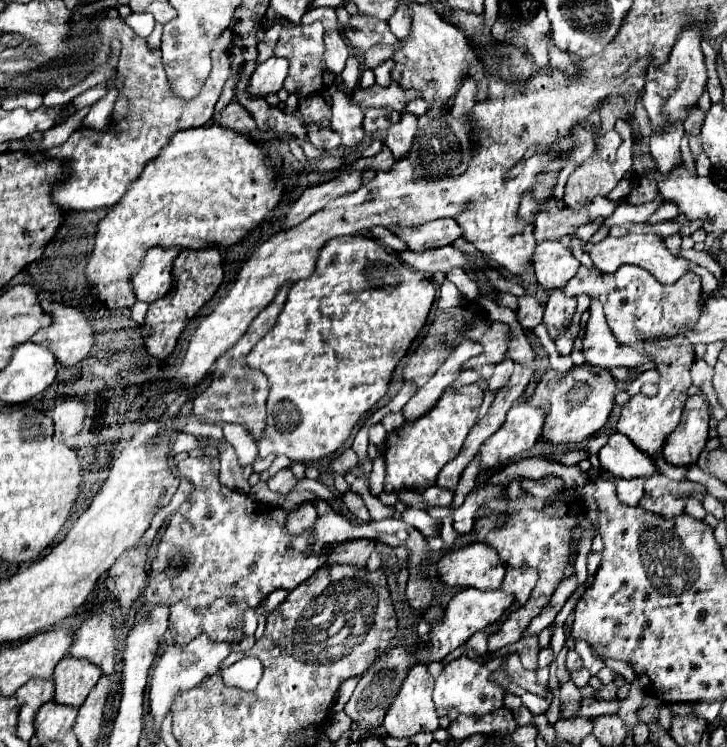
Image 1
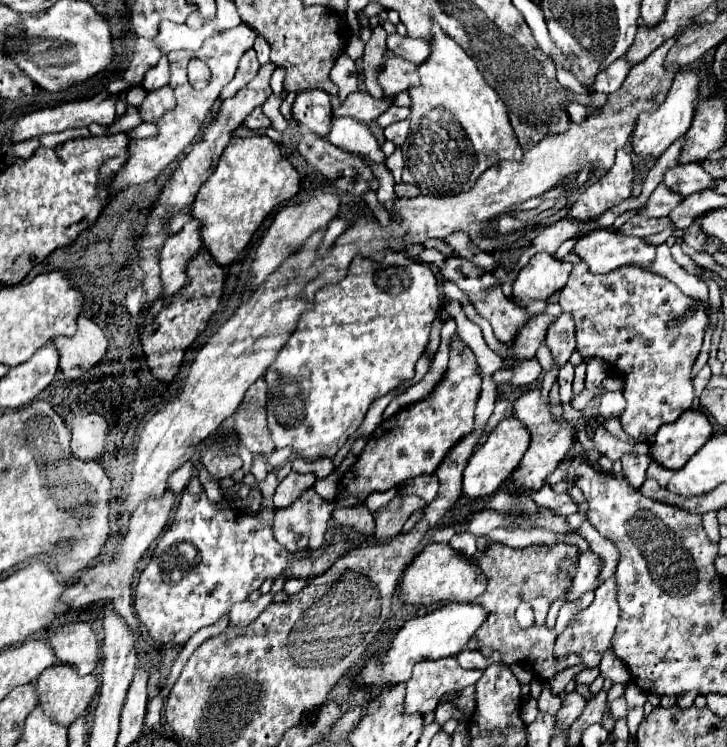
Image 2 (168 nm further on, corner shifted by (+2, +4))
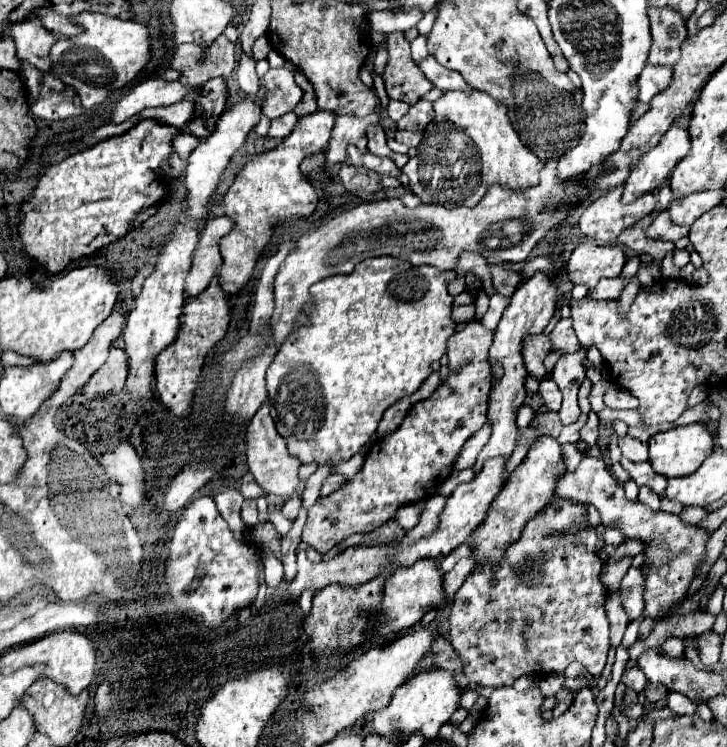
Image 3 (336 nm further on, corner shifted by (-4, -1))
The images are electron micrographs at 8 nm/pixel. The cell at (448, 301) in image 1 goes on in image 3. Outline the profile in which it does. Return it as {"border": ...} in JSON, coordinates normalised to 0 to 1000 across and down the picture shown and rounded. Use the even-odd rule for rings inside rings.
{"border":[[[667,569],[664,574],[659,574],[659,577],[637,596],[637,601],[634,601],[634,606],[631,606],[629,617],[626,617],[626,628],[629,628],[629,631],[637,631],[637,628],[645,628],[645,625],[653,622],[653,614],[656,614],[659,604],[664,601],[664,596],[670,593],[670,585],[673,585],[673,582],[675,582],[675,574],[673,574],[673,569]]]}

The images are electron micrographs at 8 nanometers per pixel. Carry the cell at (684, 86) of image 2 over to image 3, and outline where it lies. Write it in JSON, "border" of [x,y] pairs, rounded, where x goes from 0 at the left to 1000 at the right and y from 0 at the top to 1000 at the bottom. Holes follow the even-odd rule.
{"border":[[[934,165],[923,167],[909,183],[906,194],[893,199],[871,224],[860,242],[857,272],[871,272],[876,264],[901,256],[915,237],[928,226],[928,221],[948,205],[948,178]]]}

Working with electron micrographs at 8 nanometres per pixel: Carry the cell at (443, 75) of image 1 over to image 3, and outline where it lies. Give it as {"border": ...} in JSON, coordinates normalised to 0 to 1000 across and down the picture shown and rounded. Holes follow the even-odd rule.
{"border":[[[612,122],[604,135],[596,138],[598,162],[585,173],[582,189],[574,197],[574,210],[563,213],[554,224],[554,232],[563,237],[565,256],[587,274],[609,274],[615,280],[626,277],[653,277],[662,264],[670,258],[675,248],[695,248],[706,256],[719,256],[736,250],[741,245],[741,229],[750,224],[752,213],[741,213],[730,205],[717,186],[711,183],[703,162],[697,157],[697,146],[678,135],[664,122]]]}

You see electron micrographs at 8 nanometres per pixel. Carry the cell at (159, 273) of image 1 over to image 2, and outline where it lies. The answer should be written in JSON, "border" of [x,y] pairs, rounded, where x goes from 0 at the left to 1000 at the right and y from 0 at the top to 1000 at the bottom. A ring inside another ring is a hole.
{"border":[[[263,295],[249,311],[238,313],[221,332],[219,359],[221,359],[221,396],[238,396],[249,383],[254,383],[254,351],[265,337],[279,329],[274,316],[274,295]]]}

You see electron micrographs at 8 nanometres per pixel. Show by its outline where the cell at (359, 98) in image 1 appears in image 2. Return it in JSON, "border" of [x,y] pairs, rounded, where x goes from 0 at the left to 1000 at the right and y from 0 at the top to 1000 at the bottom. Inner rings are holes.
{"border":[[[486,123],[461,145],[461,155],[486,155],[502,166],[524,155],[541,139],[541,129],[527,129],[516,134],[508,123]]]}

